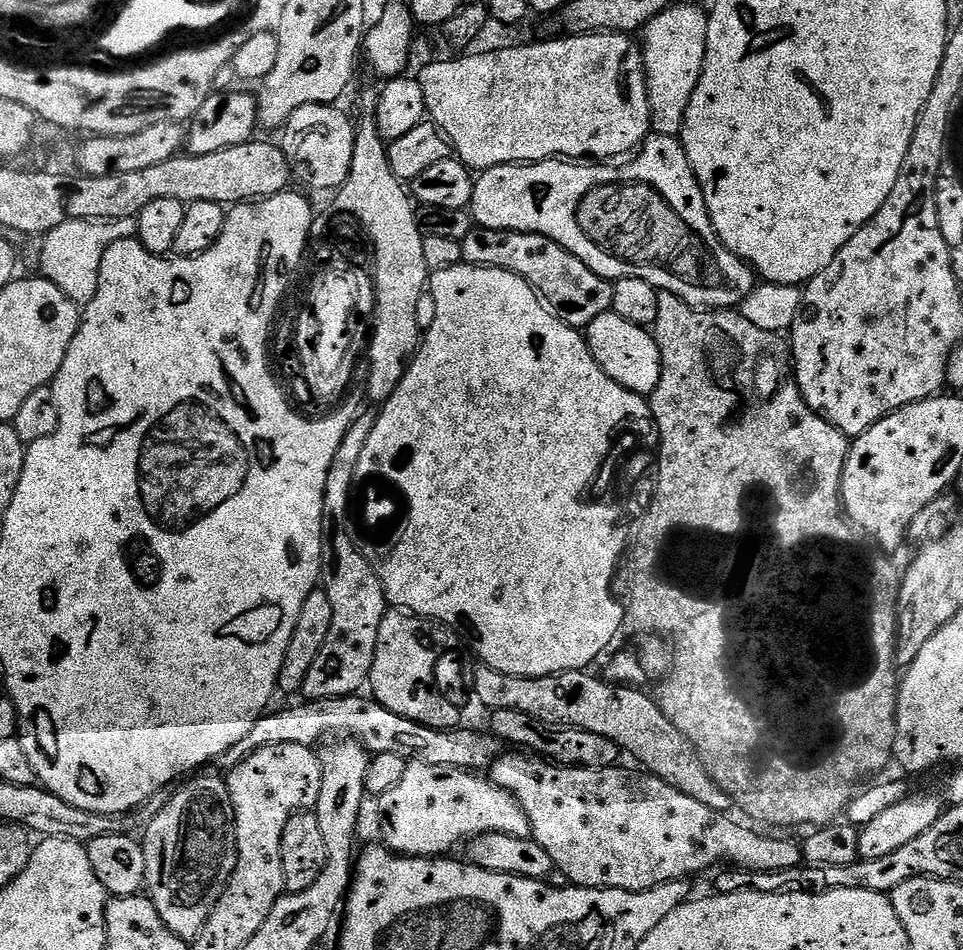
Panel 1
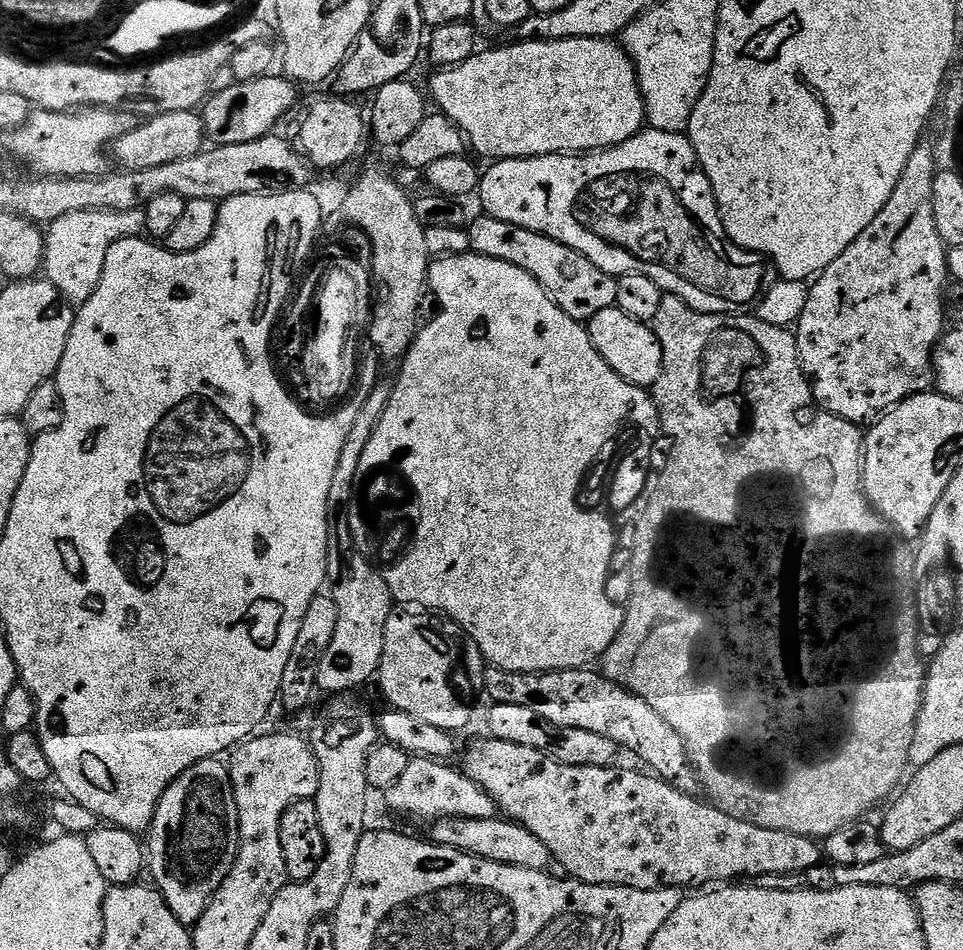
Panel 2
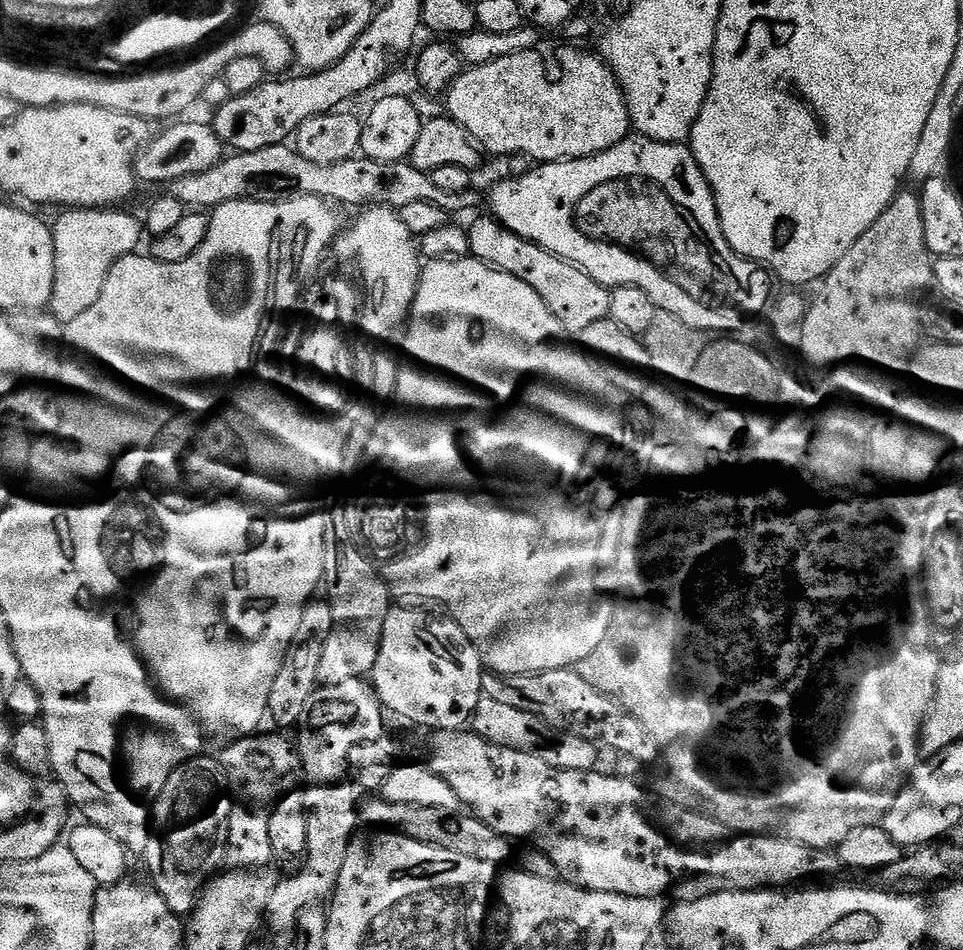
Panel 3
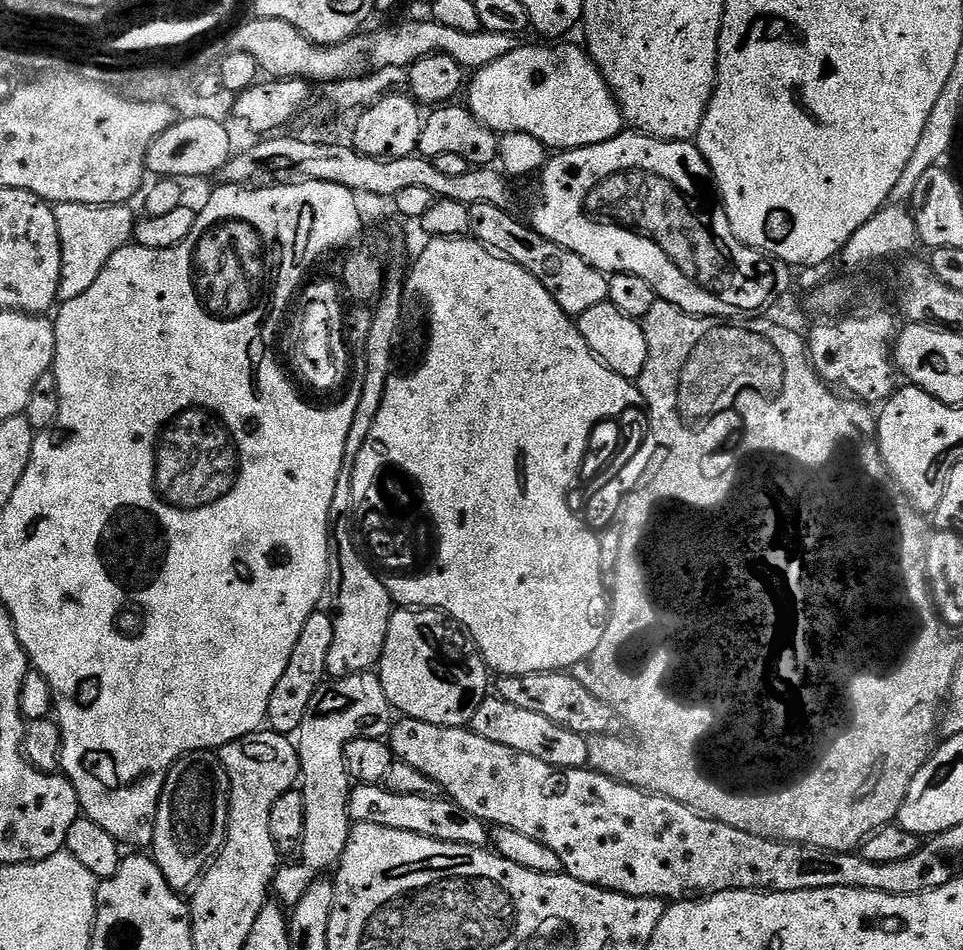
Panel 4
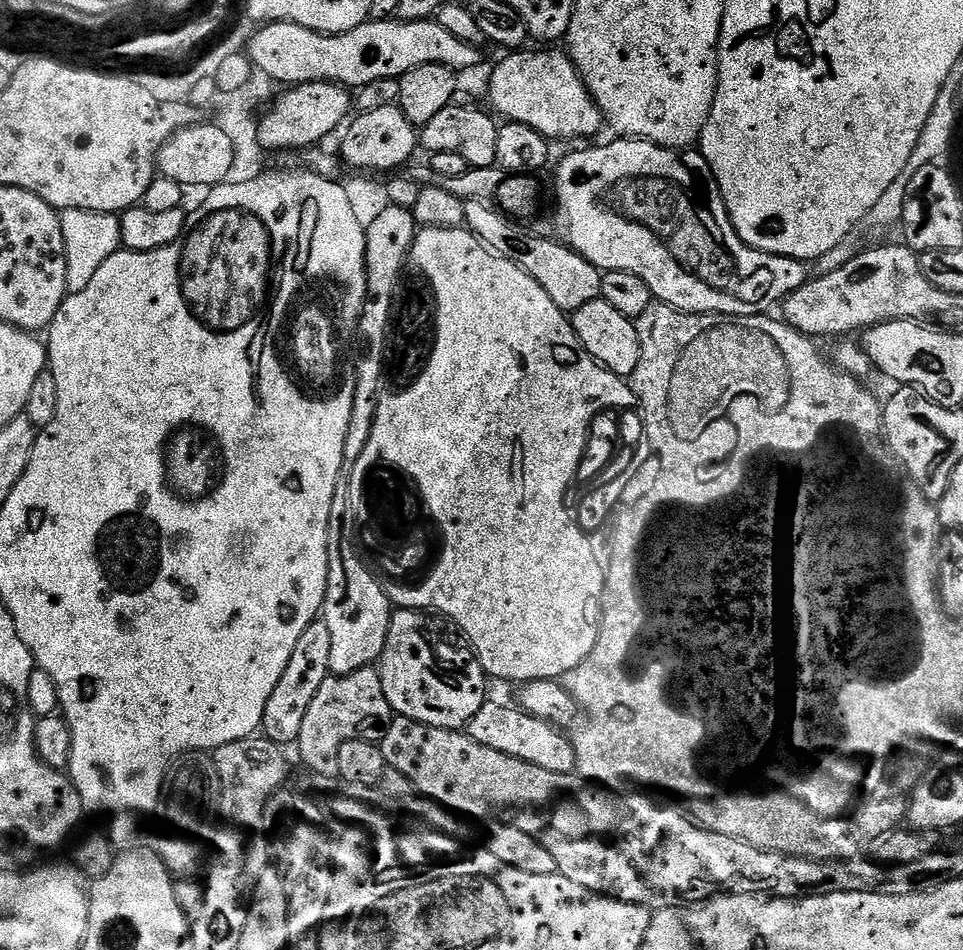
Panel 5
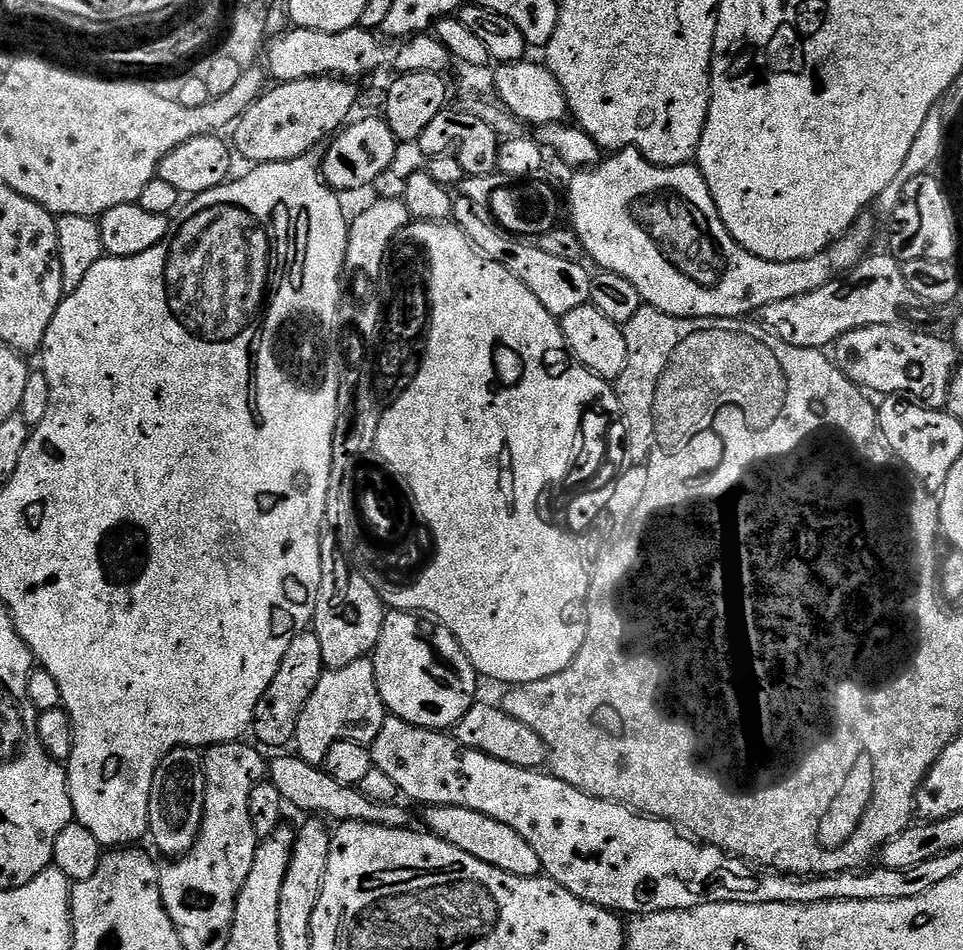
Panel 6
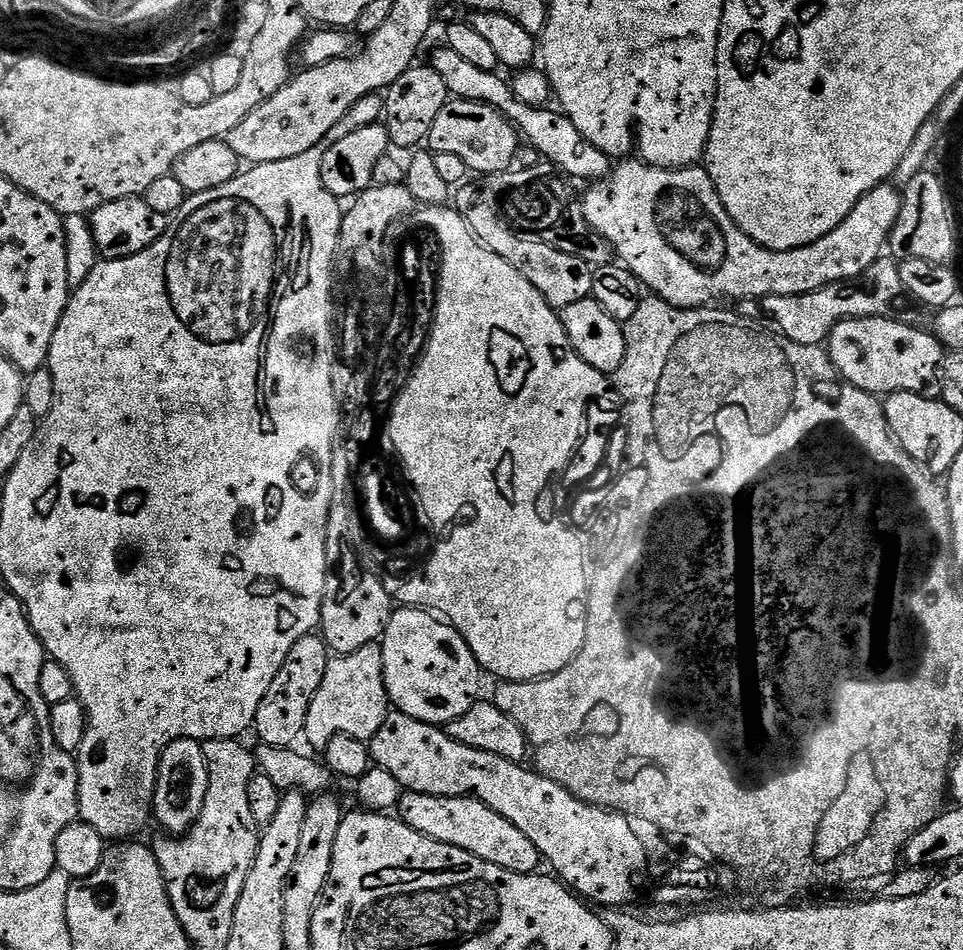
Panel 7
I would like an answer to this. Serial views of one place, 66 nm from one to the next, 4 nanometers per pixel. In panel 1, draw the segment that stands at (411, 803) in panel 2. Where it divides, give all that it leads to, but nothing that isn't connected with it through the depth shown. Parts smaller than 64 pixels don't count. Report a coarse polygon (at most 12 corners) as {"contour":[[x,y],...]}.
{"contour":[[409,763],[383,793],[391,847],[440,858],[467,836],[533,835],[471,768]]}

